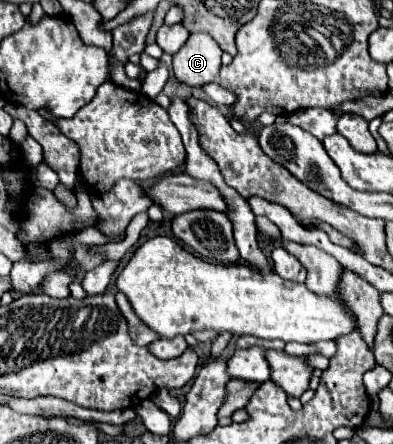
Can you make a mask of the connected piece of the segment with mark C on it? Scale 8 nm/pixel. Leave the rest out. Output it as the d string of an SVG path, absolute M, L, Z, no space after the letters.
M195 32L173 56L175 78L187 86L205 86L213 82L221 68L221 48L205 32Z

